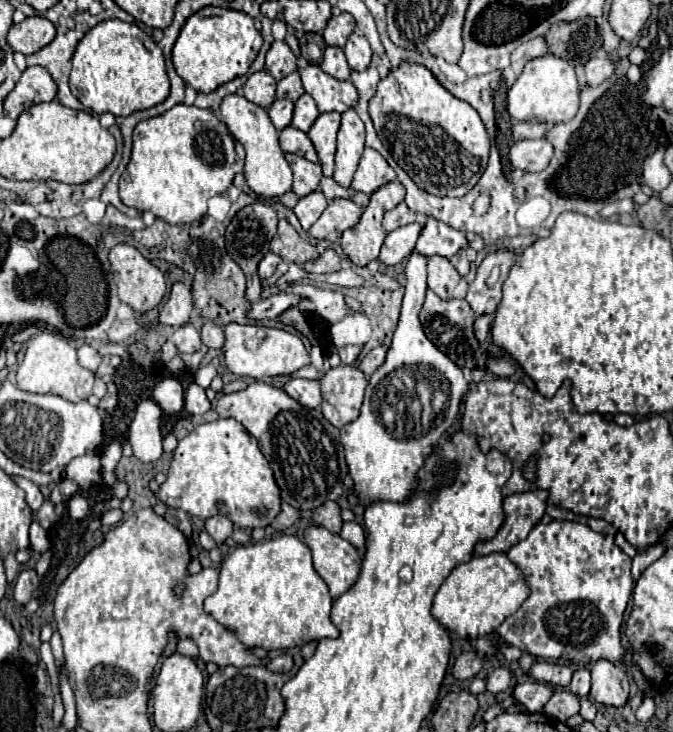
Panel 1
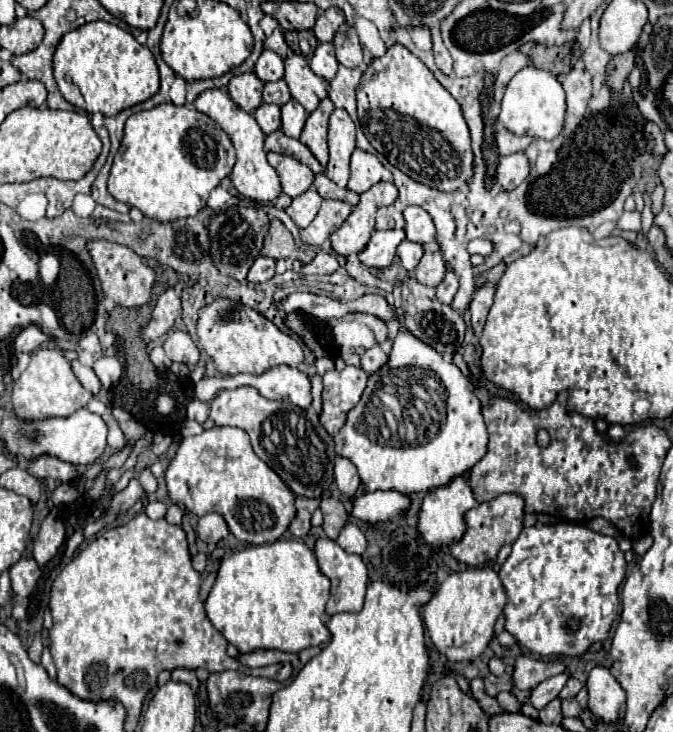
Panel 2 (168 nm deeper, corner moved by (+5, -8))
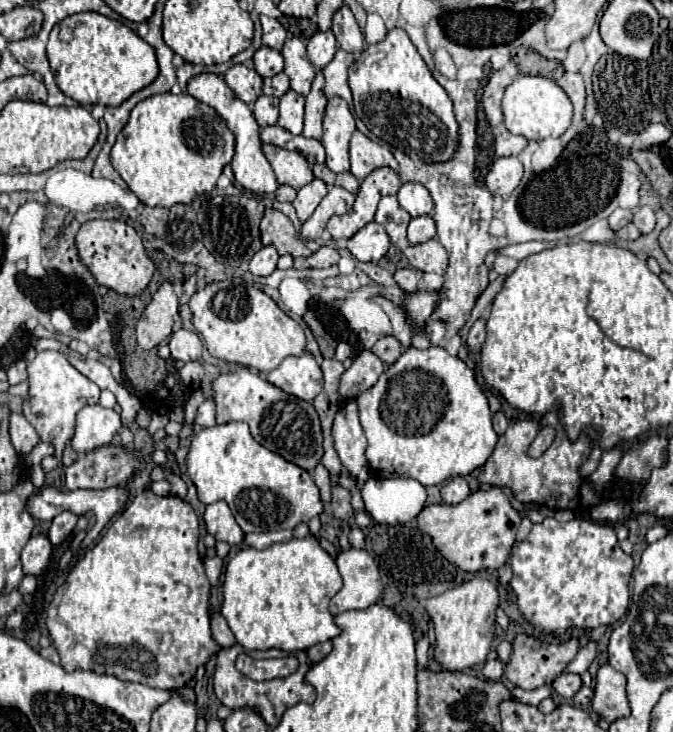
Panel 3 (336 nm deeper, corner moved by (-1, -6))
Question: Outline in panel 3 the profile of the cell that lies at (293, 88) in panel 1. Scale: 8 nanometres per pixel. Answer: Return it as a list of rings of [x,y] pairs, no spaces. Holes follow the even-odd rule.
[[[284,72],[272,76],[272,78],[264,78],[264,94],[266,96],[276,96],[276,98],[282,98],[288,90],[290,90],[290,80]]]

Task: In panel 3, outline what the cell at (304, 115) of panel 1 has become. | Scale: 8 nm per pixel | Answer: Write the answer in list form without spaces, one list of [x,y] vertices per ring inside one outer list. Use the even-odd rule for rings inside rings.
[[[288,90],[280,98],[280,118],[278,124],[292,134],[302,134],[304,126],[304,96]]]

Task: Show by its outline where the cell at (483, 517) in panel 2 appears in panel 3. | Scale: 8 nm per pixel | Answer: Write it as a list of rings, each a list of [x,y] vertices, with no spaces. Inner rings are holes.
[[[498,486],[476,490],[474,494],[470,494],[470,498],[466,498],[466,502],[460,502],[458,506],[432,504],[418,514],[420,530],[432,538],[434,546],[448,562],[466,572],[498,570],[500,566],[504,566],[516,542],[520,520],[520,512],[512,506],[510,498]]]

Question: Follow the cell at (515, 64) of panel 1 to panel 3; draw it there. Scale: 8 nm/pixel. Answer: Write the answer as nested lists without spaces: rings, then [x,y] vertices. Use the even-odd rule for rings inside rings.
[[[510,60],[504,68],[500,68],[498,72],[494,72],[482,92],[482,106],[486,112],[486,120],[490,122],[490,126],[498,126],[502,122],[502,94],[504,88],[514,82],[520,76],[520,68],[514,60]]]

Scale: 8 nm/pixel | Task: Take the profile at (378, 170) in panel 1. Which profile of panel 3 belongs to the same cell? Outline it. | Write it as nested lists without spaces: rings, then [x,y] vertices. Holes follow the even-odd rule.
[[[354,132],[352,140],[350,140],[350,162],[352,162],[352,174],[358,180],[364,180],[370,172],[382,168],[382,166],[390,166],[392,170],[398,172],[398,162],[392,156],[392,152],[376,142],[372,142],[370,138],[366,138],[362,132]]]

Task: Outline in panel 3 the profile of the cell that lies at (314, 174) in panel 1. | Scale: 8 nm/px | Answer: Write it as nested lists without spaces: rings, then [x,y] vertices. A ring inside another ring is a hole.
[[[264,144],[262,150],[276,172],[278,184],[288,184],[298,190],[314,180],[312,166],[308,164],[308,160],[302,154],[290,152],[290,150],[272,146],[272,144]]]

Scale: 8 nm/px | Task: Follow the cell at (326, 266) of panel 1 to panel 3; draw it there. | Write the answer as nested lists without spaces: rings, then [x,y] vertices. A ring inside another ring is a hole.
[[[322,246],[318,252],[314,252],[308,258],[296,258],[294,260],[294,268],[330,268],[334,264],[338,264],[340,254],[336,248],[332,246]]]

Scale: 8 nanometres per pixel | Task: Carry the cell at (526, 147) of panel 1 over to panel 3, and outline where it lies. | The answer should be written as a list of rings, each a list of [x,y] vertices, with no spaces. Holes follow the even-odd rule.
[[[498,158],[494,160],[488,176],[486,176],[486,186],[492,194],[500,194],[504,200],[510,198],[510,194],[516,190],[524,174],[522,162],[514,158]]]

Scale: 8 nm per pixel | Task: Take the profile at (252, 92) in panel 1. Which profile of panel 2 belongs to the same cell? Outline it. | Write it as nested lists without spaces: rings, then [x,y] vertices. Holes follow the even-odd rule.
[[[238,74],[228,82],[228,94],[230,98],[246,112],[254,112],[262,104],[262,86],[264,82],[254,74]]]

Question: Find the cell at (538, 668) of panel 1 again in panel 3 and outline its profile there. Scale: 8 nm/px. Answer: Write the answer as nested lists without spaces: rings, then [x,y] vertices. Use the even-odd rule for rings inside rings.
[[[518,634],[516,640],[512,642],[512,656],[506,666],[506,676],[514,686],[520,686],[524,690],[534,690],[544,684],[552,684],[554,678],[562,674],[568,662],[574,660],[578,652],[578,640],[572,638],[570,642],[560,642],[560,644],[548,644],[536,638],[530,638],[526,634]]]

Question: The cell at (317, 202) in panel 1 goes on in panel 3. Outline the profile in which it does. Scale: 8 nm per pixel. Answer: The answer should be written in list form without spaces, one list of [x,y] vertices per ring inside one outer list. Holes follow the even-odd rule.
[[[314,178],[310,184],[306,184],[298,190],[298,196],[292,202],[292,206],[296,208],[300,222],[306,222],[312,216],[312,212],[316,210],[316,206],[322,202],[324,196],[326,196],[326,184],[318,178]]]

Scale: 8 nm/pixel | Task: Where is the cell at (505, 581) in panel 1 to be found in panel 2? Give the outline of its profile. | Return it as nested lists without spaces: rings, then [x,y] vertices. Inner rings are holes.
[[[468,568],[450,574],[434,590],[428,604],[422,606],[422,620],[426,624],[432,644],[452,662],[472,662],[488,646],[494,636],[496,618],[506,606],[506,592],[498,574],[492,568]]]

